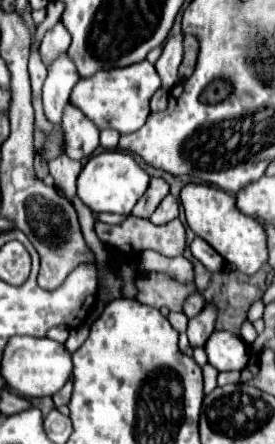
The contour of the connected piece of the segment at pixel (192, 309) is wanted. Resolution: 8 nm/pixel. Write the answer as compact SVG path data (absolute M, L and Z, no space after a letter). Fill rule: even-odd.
M198 292L198 294L194 294L194 298L190 298L190 302L186 302L186 306L184 306L184 314L186 314L188 318L194 318L196 314L200 314L200 312L204 310L204 306L206 306L206 302L204 302L202 294Z

